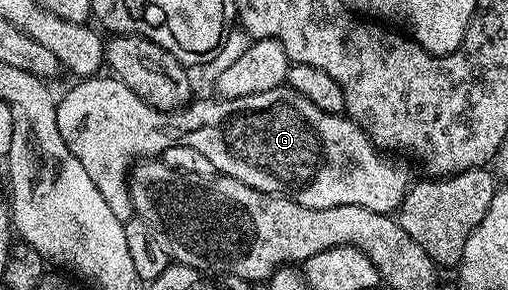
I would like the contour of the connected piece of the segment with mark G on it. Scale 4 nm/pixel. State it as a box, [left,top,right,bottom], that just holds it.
[56,77,411,224]

